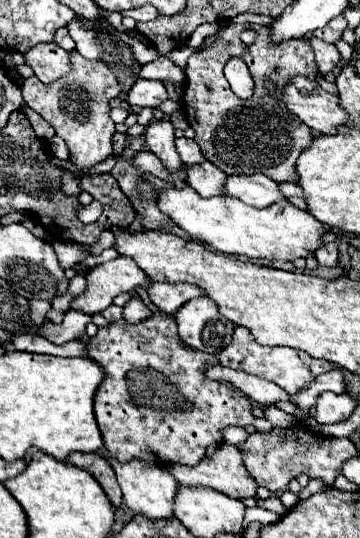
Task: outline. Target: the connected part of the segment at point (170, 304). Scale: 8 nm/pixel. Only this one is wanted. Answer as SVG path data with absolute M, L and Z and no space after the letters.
M153 282L149 286L149 298L151 302L165 314L175 314L185 302L205 296L201 288L195 288L195 284L167 284L167 282Z

